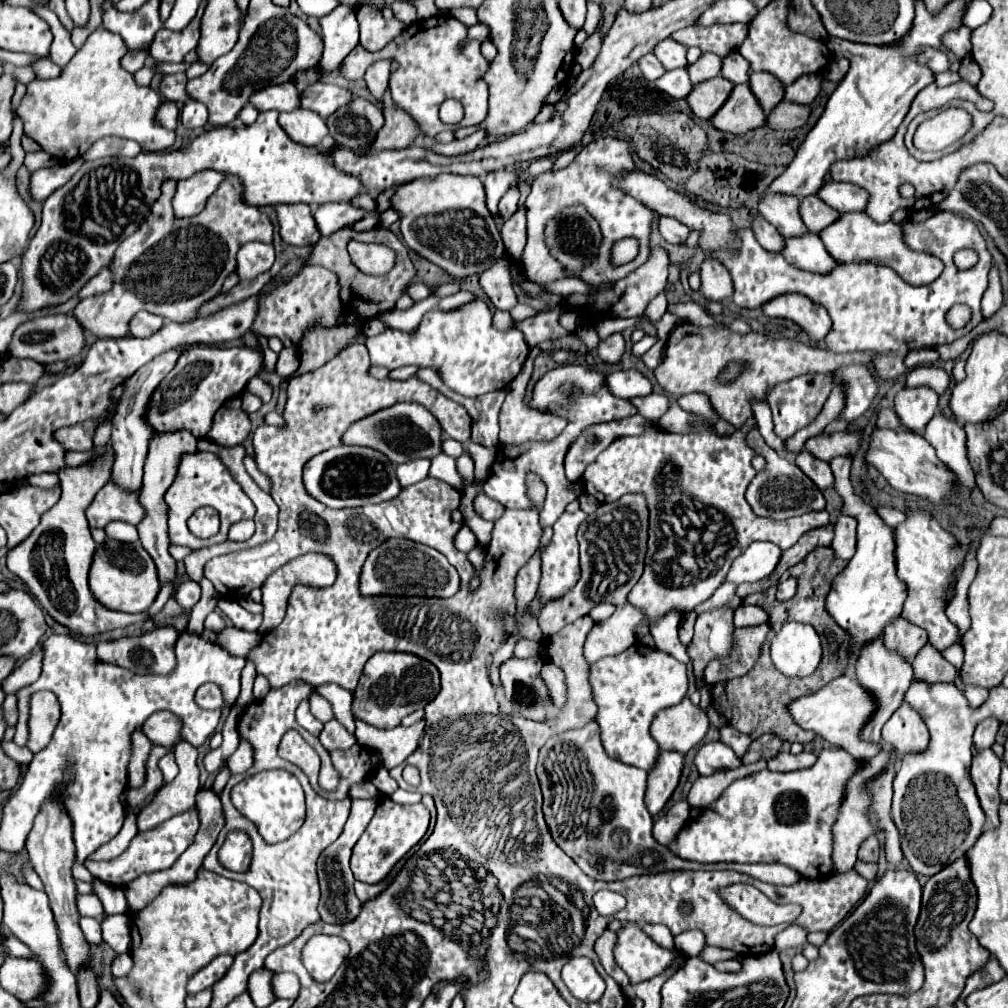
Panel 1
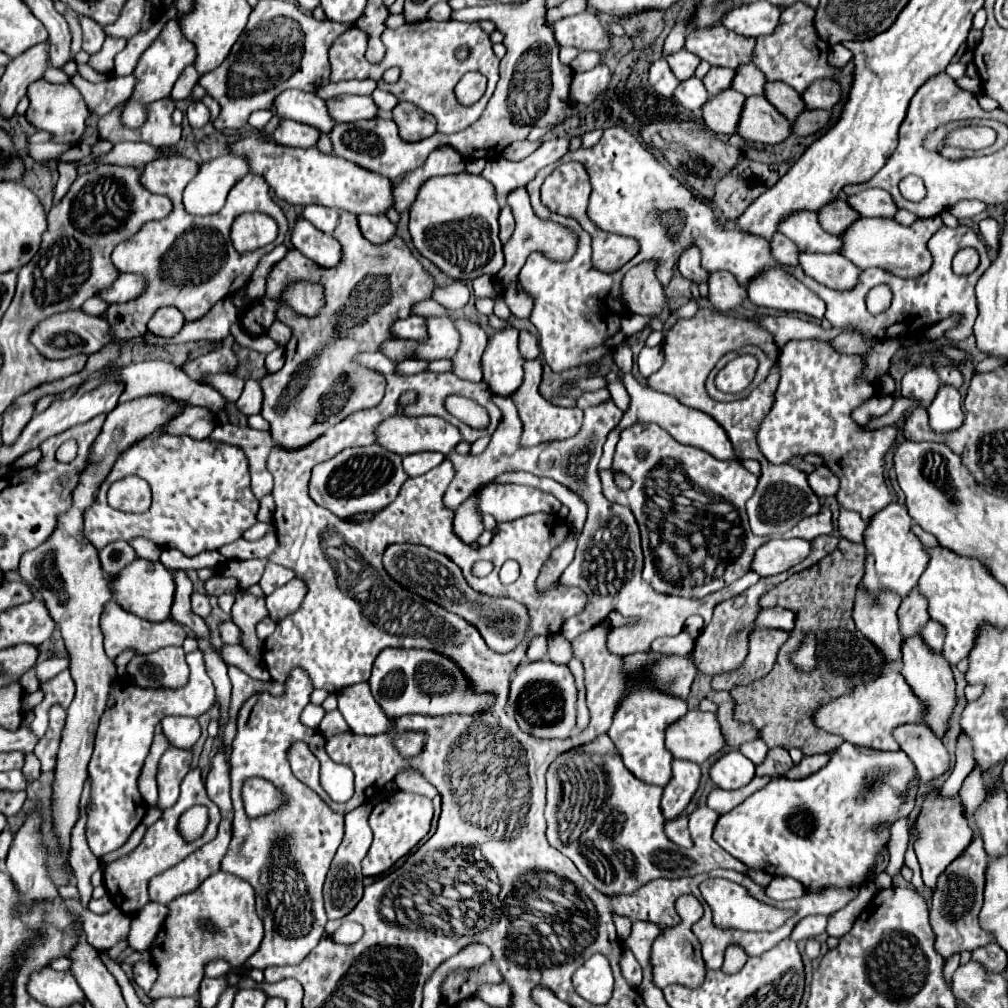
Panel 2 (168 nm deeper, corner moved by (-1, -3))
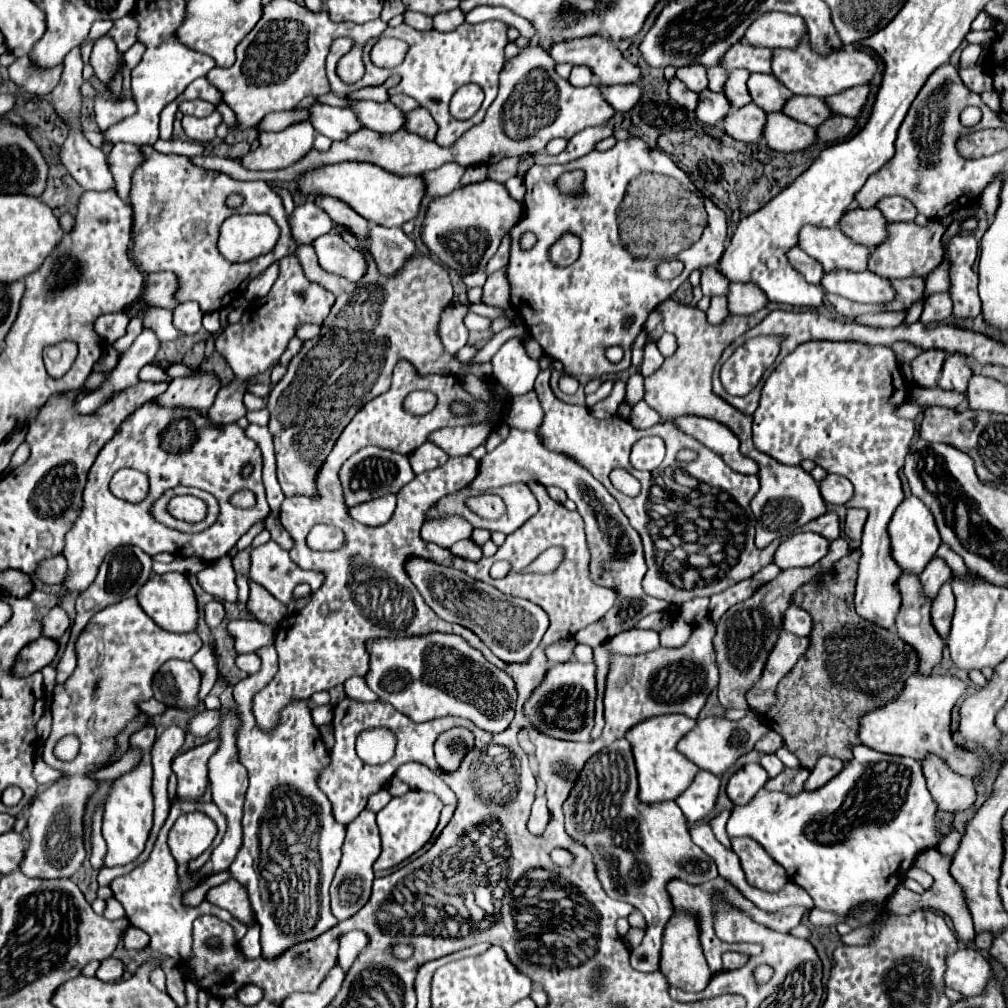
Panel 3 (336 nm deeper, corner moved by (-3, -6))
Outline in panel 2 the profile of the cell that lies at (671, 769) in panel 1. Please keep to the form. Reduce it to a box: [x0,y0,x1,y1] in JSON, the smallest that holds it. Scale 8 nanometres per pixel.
[661,760,701,820]

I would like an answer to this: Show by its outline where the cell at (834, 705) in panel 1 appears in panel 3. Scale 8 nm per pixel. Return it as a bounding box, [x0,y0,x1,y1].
[859,675,983,779]

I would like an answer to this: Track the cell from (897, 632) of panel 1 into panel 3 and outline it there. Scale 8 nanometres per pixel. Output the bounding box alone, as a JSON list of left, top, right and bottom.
[919,559,951,599]

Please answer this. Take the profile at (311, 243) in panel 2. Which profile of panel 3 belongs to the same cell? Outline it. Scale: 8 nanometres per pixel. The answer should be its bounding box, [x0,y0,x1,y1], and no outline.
[311,233,365,279]

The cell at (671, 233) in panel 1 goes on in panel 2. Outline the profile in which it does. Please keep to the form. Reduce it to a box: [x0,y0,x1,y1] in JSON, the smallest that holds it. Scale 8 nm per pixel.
[677,246,709,284]

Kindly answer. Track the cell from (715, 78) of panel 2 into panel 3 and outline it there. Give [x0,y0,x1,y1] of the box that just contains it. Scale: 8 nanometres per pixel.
[723,69,751,109]

